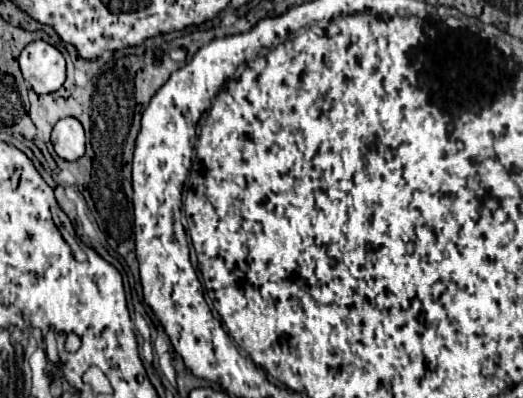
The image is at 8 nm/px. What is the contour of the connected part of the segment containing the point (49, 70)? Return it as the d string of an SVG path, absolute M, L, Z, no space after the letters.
M47 41L29 43L19 55L19 65L23 77L39 95L57 91L65 81L65 57Z

